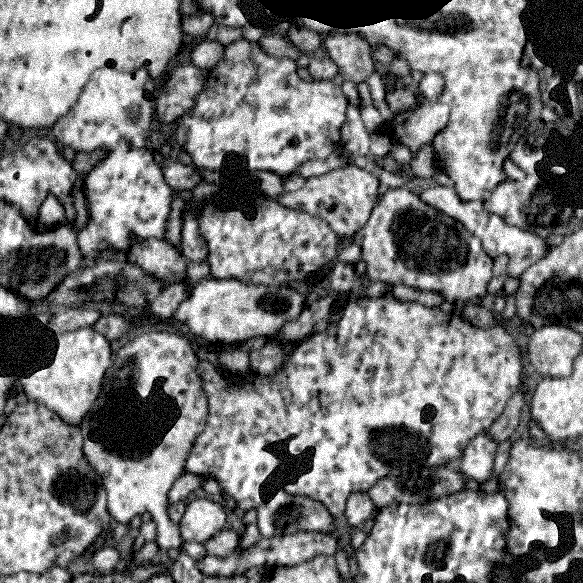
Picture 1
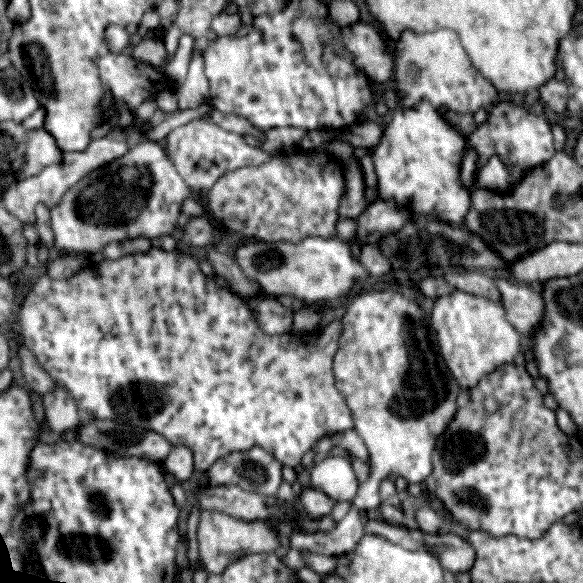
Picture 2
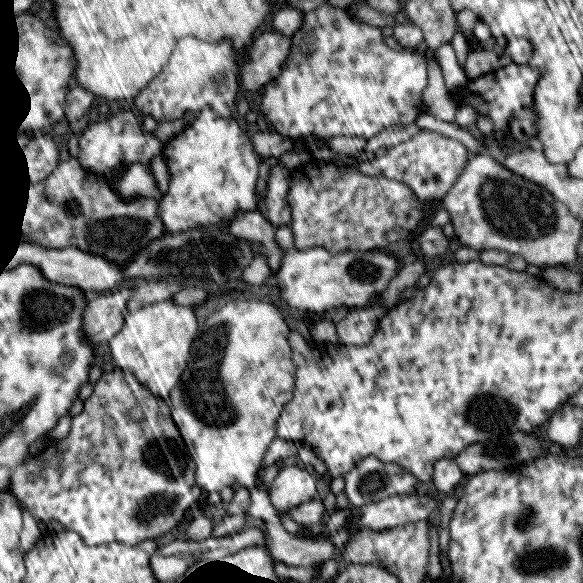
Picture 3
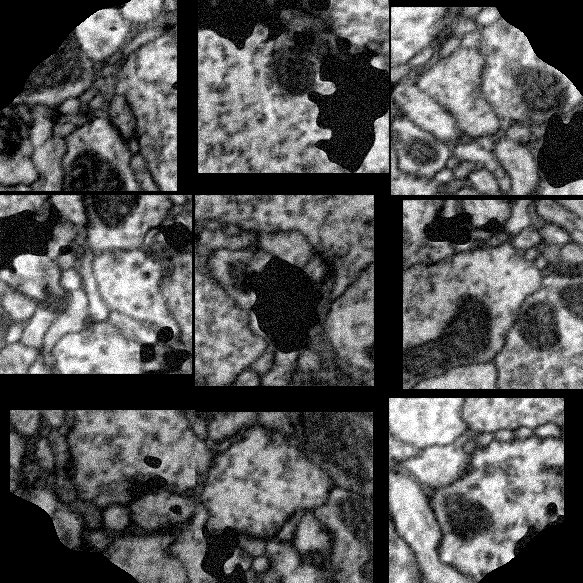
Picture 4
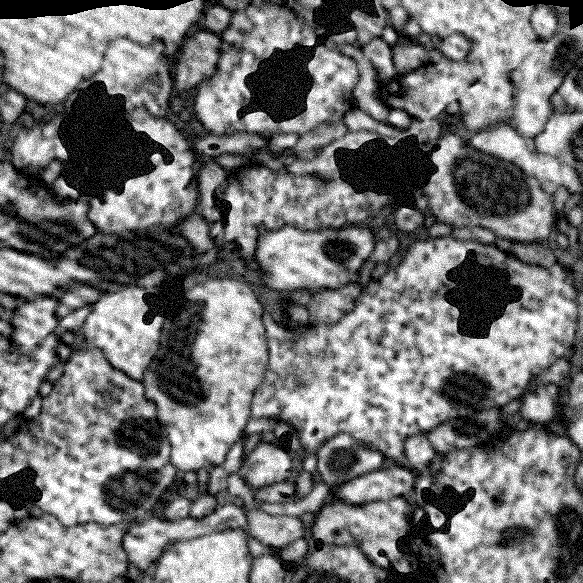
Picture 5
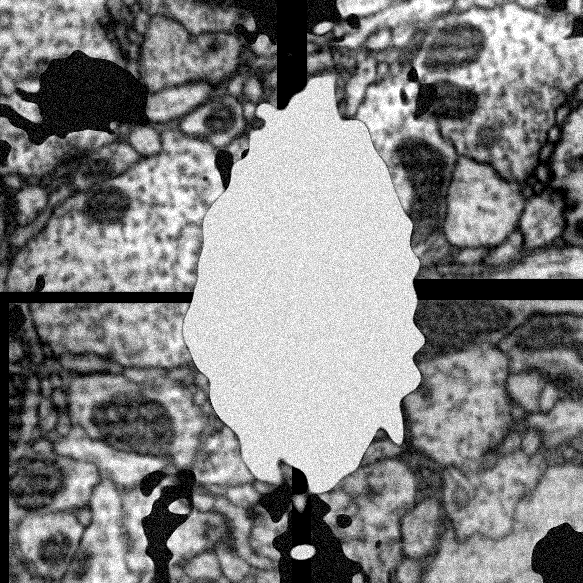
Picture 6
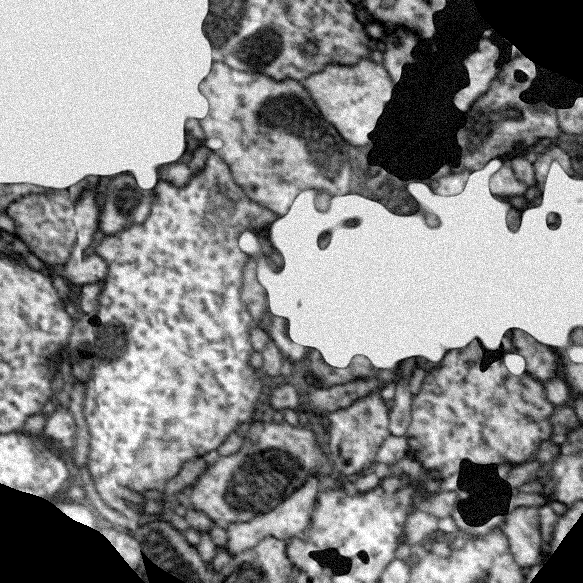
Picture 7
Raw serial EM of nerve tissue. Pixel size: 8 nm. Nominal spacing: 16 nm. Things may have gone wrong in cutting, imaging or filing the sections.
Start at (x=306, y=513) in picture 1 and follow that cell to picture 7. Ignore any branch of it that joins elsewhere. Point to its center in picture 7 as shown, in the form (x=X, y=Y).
(x=126, y=201)

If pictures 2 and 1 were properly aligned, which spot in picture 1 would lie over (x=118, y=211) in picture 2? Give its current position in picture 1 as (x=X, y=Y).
(x=426, y=258)

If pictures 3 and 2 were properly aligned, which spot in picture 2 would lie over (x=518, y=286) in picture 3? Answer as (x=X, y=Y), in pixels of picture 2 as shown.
(x=111, y=273)

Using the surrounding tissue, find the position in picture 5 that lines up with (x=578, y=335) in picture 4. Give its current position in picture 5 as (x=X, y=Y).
(x=108, y=463)

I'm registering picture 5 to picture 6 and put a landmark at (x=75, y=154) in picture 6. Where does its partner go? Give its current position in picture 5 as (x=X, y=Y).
(x=489, y=446)

